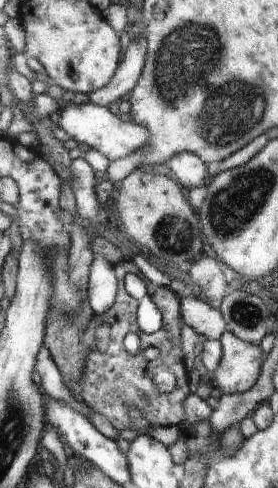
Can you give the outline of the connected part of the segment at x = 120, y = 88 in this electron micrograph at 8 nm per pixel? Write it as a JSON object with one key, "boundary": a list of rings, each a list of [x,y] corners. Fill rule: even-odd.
{"boundary":[[[131,40],[124,57],[124,63],[116,71],[107,86],[88,95],[88,101],[98,106],[111,107],[113,103],[126,98],[141,77],[146,58],[146,44],[143,40]]]}

